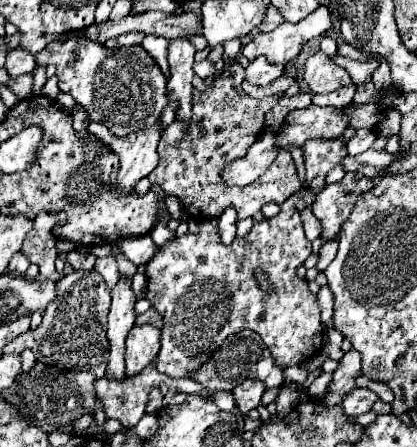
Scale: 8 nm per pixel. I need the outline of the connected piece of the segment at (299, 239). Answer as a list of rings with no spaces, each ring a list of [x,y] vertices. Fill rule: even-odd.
[[[300,189],[296,195],[288,199],[288,203],[282,205],[282,211],[276,217],[254,223],[254,227],[246,237],[242,239],[236,237],[230,245],[224,245],[220,241],[218,219],[214,217],[214,219],[204,219],[200,223],[198,233],[188,233],[160,247],[154,259],[148,261],[146,299],[164,317],[164,327],[161,328],[161,348],[156,361],[156,369],[160,373],[172,378],[190,377],[210,359],[210,355],[216,349],[224,345],[228,335],[238,333],[242,329],[258,333],[264,345],[270,349],[276,365],[282,369],[302,365],[304,361],[308,361],[312,355],[320,351],[322,335],[324,335],[324,325],[320,321],[320,307],[316,295],[308,289],[308,281],[296,277],[296,269],[312,253],[312,243],[306,239],[300,213],[294,207],[296,201],[300,201],[306,195],[306,191],[308,189]],[[258,269],[266,271],[270,281],[274,281],[272,293],[264,293],[258,287],[254,279],[254,273]]]

